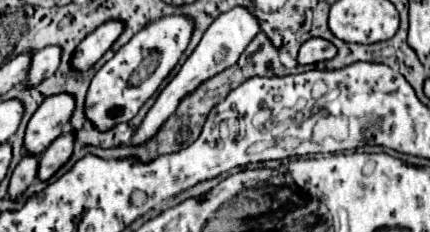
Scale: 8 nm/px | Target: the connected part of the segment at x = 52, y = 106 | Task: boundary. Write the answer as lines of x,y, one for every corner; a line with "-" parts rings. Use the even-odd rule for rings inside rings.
56,94
54,98
46,98
26,126
24,132
26,154
40,156
64,130
68,130
72,110
74,98
70,98
68,94

